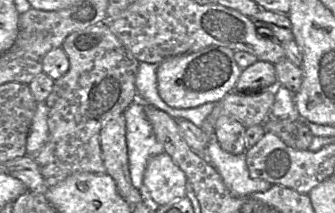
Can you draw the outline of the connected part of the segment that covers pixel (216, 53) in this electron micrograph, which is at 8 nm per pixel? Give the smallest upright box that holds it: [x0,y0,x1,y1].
[157,45,242,108]

